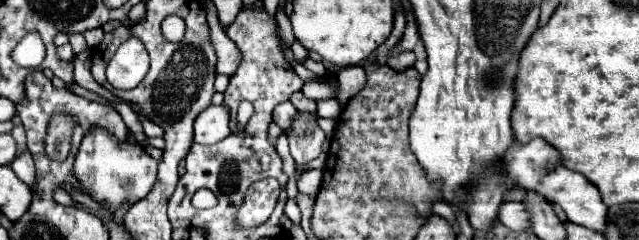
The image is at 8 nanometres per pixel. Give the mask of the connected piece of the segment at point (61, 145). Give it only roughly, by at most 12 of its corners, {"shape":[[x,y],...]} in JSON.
{"shape":[[51,120],[45,148],[53,160],[69,154],[75,120]]}

